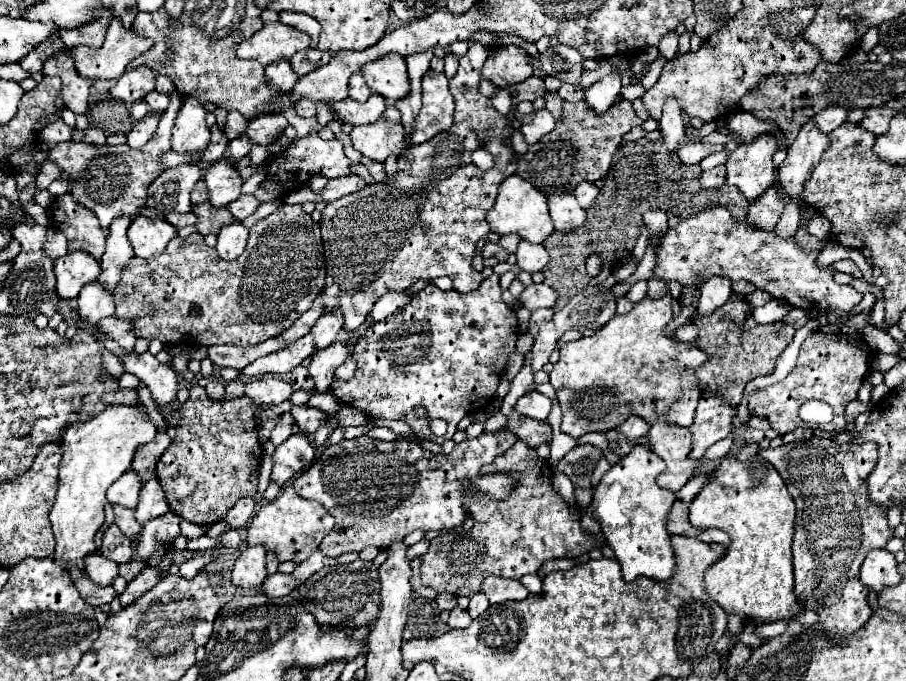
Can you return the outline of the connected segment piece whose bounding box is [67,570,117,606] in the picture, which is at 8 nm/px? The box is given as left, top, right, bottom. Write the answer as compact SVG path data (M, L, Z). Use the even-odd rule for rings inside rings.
M67 570L71 580L75 582L77 590L81 592L83 600L91 606L103 606L103 604L109 604L117 592L113 586L95 586L95 582L91 582L91 578L87 578L85 570Z

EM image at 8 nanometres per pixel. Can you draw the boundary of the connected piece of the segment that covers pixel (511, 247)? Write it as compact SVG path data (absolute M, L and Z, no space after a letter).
M505 234L505 236L501 236L501 238L499 238L499 242L497 242L497 244L499 244L501 248L505 248L509 254L513 254L513 252L517 250L519 240L521 240L521 238L519 238L517 234Z

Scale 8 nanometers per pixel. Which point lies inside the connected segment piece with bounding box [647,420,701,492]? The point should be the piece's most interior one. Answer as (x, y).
(672, 444)

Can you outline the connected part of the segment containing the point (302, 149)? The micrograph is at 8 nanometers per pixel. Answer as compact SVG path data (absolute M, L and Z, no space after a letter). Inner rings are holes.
M311 132L303 138L295 138L287 144L281 146L281 150L277 154L273 154L267 164L265 164L265 180L261 182L261 186L255 192L255 198L259 198L259 204L265 202L283 202L291 192L295 192L297 188L305 186L309 182L311 176L321 174L325 178L339 178L339 176L349 176L351 172L351 164L347 160L347 156L343 154L343 144L341 140L321 140L317 136L317 132Z

